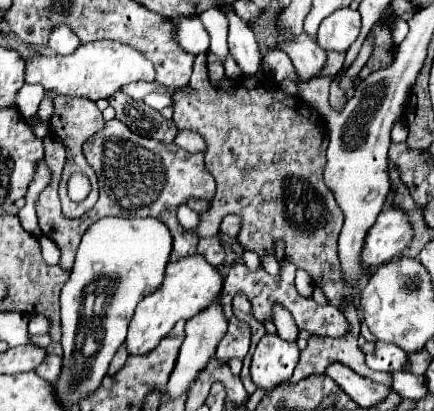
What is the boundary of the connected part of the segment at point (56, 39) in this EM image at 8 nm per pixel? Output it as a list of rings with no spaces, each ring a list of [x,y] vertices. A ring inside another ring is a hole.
[[[57,27],[57,31],[53,31],[49,39],[49,49],[55,55],[71,55],[79,45],[81,41],[77,39],[75,33],[69,31],[69,27]]]

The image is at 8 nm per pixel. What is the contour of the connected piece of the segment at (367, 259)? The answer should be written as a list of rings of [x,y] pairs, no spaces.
[[[401,207],[381,211],[365,237],[363,263],[367,267],[389,263],[393,257],[403,253],[403,249],[413,241],[413,235],[413,223]]]

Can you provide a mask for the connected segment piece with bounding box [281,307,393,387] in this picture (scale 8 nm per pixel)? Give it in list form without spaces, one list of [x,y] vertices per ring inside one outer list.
[[[351,307],[345,317],[347,317],[347,321],[351,323],[353,331],[349,331],[349,335],[347,335],[345,339],[329,339],[329,337],[317,337],[317,335],[313,335],[313,337],[309,339],[307,349],[301,351],[301,359],[299,359],[293,375],[289,377],[289,381],[283,381],[281,385],[291,385],[291,383],[297,383],[297,381],[301,381],[301,379],[305,379],[305,377],[309,377],[309,375],[319,375],[319,373],[323,373],[325,367],[327,367],[329,363],[333,363],[333,361],[339,361],[339,363],[347,365],[349,369],[353,369],[357,375],[361,375],[361,377],[365,377],[365,379],[383,383],[383,385],[387,385],[387,387],[393,385],[393,379],[391,379],[389,373],[377,373],[377,371],[373,371],[373,369],[369,369],[369,367],[365,365],[365,355],[361,353],[361,349],[359,349],[359,345],[357,345],[357,339],[359,339],[359,321],[357,321],[355,309]]]

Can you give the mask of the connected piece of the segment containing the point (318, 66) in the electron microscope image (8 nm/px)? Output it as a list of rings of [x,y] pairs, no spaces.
[[[301,33],[293,41],[281,45],[281,49],[291,57],[301,79],[317,77],[327,63],[327,53],[321,51],[321,47],[317,47],[317,41],[306,33]]]

